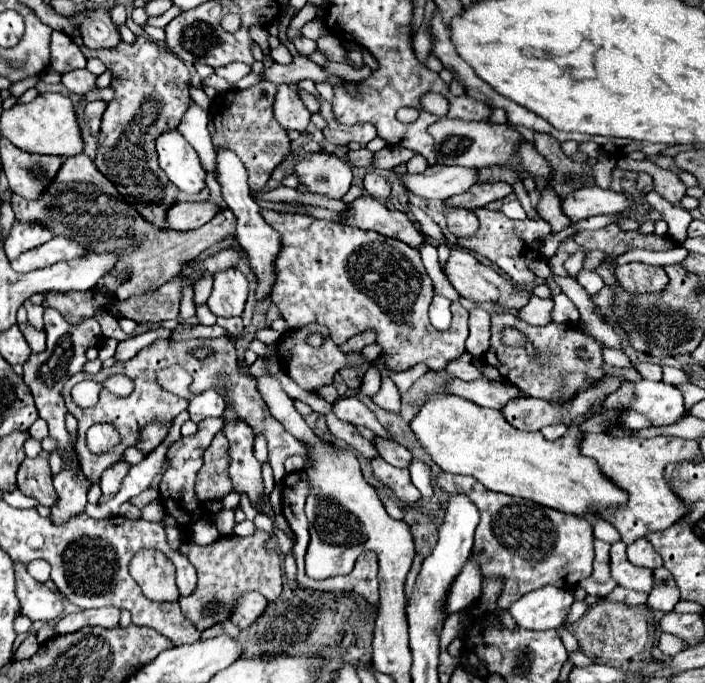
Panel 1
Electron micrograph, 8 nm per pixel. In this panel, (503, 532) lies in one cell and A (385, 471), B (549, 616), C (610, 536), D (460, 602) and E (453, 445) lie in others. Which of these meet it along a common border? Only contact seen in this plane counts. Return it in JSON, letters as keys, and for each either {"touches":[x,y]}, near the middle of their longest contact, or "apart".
{"A":"apart","B":{"touches":[539,588]},"C":{"touches":[592,528]},"D":{"touches":[478,566]},"E":{"touches":[512,495]}}

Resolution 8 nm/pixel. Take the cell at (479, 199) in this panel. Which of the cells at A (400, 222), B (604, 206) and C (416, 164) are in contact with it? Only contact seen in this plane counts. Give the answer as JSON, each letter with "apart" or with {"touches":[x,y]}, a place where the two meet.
{"A":"apart","B":"apart","C":"apart"}

